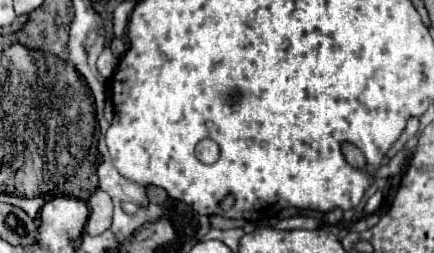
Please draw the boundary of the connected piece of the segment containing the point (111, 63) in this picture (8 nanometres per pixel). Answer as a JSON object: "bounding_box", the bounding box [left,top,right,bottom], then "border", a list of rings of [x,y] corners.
{"bounding_box":[96,49,118,79],"border":[[[104,49],[102,55],[98,57],[98,63],[96,63],[98,73],[100,73],[104,79],[108,79],[108,77],[114,73],[116,63],[118,63],[118,57],[114,57],[114,55],[110,53],[110,49]]]}

